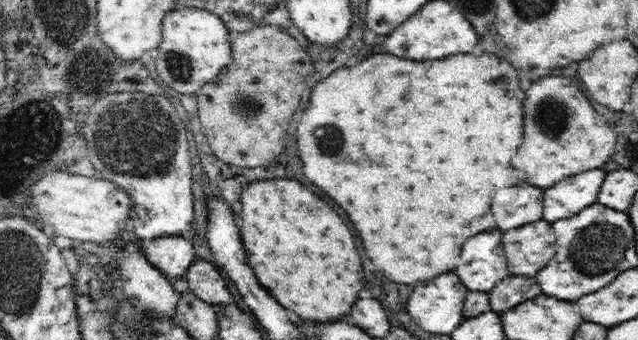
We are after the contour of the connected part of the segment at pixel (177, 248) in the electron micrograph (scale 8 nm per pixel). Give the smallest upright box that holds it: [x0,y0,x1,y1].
[143,235,194,279]

